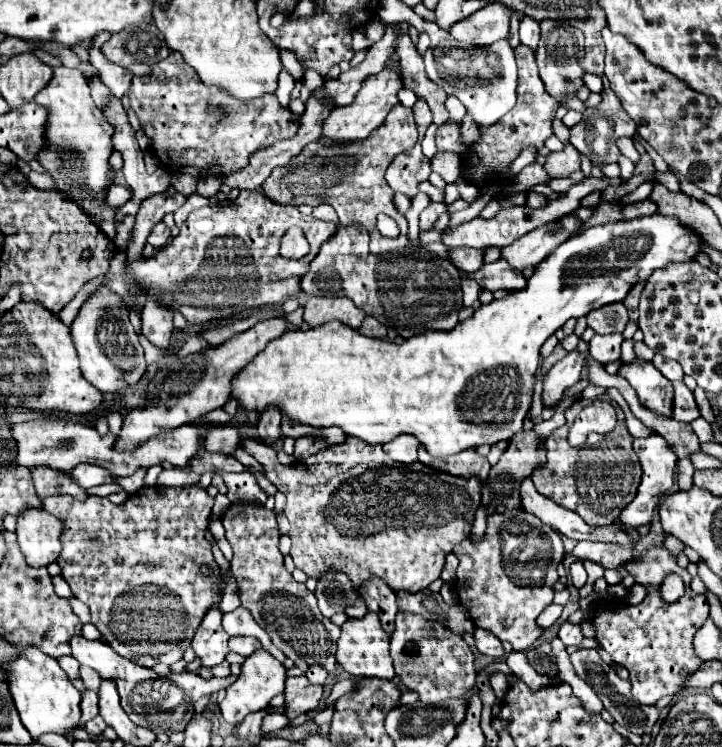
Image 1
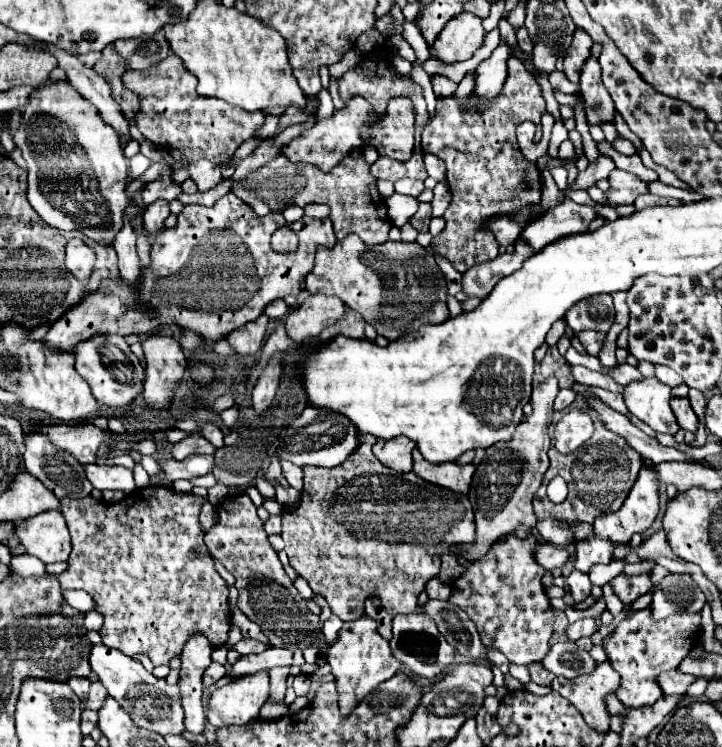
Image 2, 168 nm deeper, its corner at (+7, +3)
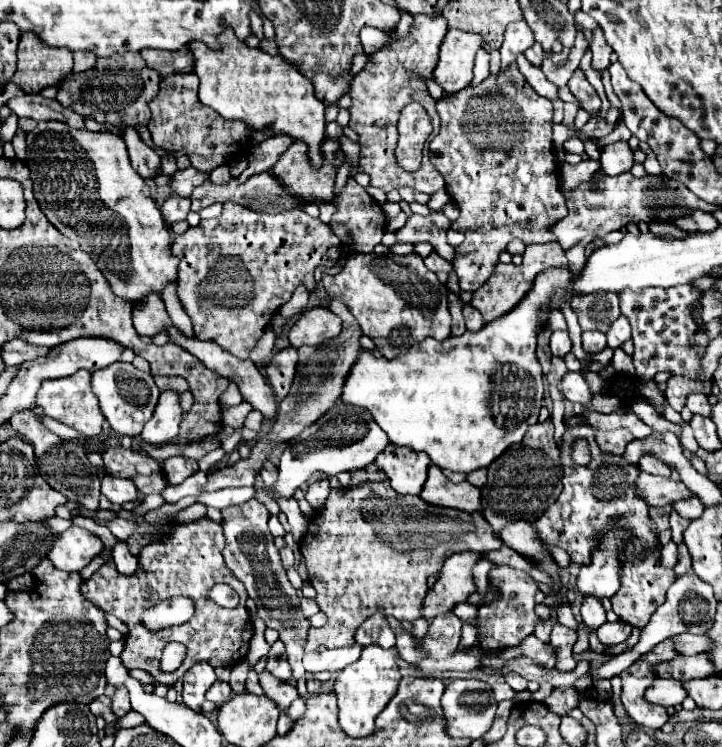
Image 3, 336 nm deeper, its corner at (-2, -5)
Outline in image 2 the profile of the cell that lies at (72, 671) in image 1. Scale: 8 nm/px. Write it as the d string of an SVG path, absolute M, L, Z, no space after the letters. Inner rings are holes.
M71 676L71 678L67 680L67 684L69 684L69 688L71 688L71 690L81 698L81 700L87 698L87 694L89 694L89 680L87 680L87 678Z

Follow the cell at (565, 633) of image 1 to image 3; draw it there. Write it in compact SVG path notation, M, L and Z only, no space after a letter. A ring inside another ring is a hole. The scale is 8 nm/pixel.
M606 622L606 624L602 624L602 626L596 630L596 634L598 634L598 638L600 638L602 644L608 644L608 646L612 646L612 644L622 644L622 642L626 642L626 640L630 638L632 626L626 624L626 622L616 622L616 624Z

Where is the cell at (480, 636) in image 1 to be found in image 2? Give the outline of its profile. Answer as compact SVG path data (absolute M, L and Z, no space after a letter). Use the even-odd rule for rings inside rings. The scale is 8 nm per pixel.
M487 648L487 658L489 658L495 666L499 666L499 670L501 670L503 674L509 672L509 660L507 660L505 654L501 654L499 650L495 650L495 648Z

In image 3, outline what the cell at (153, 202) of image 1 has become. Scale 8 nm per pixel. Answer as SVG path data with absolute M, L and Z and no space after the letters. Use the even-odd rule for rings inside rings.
M192 166L186 170L178 170L170 180L172 192L182 194L182 196L190 196L196 186L200 186L202 182L208 180L208 176L210 176L210 172L200 172L200 170L194 170Z

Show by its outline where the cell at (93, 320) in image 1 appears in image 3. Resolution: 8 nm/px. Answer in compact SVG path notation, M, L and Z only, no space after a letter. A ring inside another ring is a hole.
M112 364L106 370L96 370L92 374L92 390L100 400L102 414L106 416L108 424L116 432L130 436L132 448L138 448L136 438L140 436L144 424L152 418L156 402L158 402L158 394L160 394L154 380L150 378L150 374L144 374L144 386L134 386L134 380L140 380L140 378L142 378L142 374L134 366L130 366L130 370L128 370L126 364Z

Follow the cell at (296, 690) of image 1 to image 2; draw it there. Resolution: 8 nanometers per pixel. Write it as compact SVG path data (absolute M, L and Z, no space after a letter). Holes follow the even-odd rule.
M299 674L295 676L293 680L293 690L297 696L307 696L309 694L309 688L311 688L311 678L307 674Z

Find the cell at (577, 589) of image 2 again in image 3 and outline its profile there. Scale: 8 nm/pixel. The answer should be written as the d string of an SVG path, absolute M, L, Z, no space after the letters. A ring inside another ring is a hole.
M590 600L590 602L582 602L582 618L588 628L598 630L602 626L602 622L606 622L606 612L600 602Z

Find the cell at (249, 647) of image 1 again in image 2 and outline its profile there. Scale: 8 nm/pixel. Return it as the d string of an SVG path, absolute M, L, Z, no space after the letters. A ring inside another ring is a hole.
M243 638L243 640L239 640L235 644L235 650L239 654L259 654L259 652L267 650L267 646L261 644L261 642L257 642L257 640L253 640L253 638Z

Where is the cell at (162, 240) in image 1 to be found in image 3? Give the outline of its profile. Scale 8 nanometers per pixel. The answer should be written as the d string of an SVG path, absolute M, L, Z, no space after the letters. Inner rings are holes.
M170 194L168 200L162 204L162 216L168 224L174 224L178 220L186 220L190 212L190 198L180 194Z

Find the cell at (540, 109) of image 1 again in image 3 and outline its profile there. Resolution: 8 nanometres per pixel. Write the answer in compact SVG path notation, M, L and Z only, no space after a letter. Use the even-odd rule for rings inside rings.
M512 62L504 72L496 74L496 76L488 76L484 82L480 82L478 86L466 86L464 90L448 96L448 98L442 98L438 102L438 114L440 114L440 132L438 136L430 142L430 162L436 166L436 170L442 174L442 178L446 180L446 192L450 194L450 198L456 202L456 206L460 208L460 216L458 220L452 224L452 228L456 232L462 232L466 238L464 242L456 248L456 260L454 260L454 270L460 278L460 288L462 290L468 290L468 292L474 292L478 290L478 286L482 286L486 282L486 278L490 278L492 270L494 270L494 264L498 262L498 254L502 250L506 250L506 244L512 240L512 238L520 238L524 244L532 244L532 242L546 242L546 240L552 240L550 234L546 234L558 220L562 220L566 214L568 214L568 208L566 208L566 198L560 190L560 164L554 156L554 144L552 144L552 102L548 98L542 98L538 96L532 86L524 80L524 76L520 74L520 70L516 68L516 64Z

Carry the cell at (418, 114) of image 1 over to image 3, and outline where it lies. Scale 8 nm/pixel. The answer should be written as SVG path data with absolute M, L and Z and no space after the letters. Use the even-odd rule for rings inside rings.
M442 16L414 18L414 24L410 26L410 34L406 38L396 38L394 30L386 30L388 34L392 34L392 38L378 52L370 54L360 74L354 76L354 82L350 88L350 96L352 96L350 128L358 134L360 146L362 146L358 172L364 172L362 168L366 168L366 174L370 174L370 186L382 188L384 192L390 192L402 186L412 186L424 194L434 194L444 188L444 178L438 174L438 170L434 170L432 162L428 160L428 146L424 148L422 166L416 172L406 172L398 168L394 152L399 137L396 124L398 124L400 110L408 102L420 102L430 114L434 130L440 128L436 102L428 94L428 88L424 82L432 78L434 66L438 62L438 50L446 30L448 26Z

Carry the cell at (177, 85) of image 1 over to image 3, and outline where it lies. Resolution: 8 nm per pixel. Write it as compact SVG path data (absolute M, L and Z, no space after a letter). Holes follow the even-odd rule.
M172 74L162 78L158 96L150 102L152 118L148 130L158 148L168 152L182 152L190 158L196 170L210 172L230 160L230 156L244 156L248 140L237 142L233 138L233 121L214 114L198 100L198 76L196 74Z

